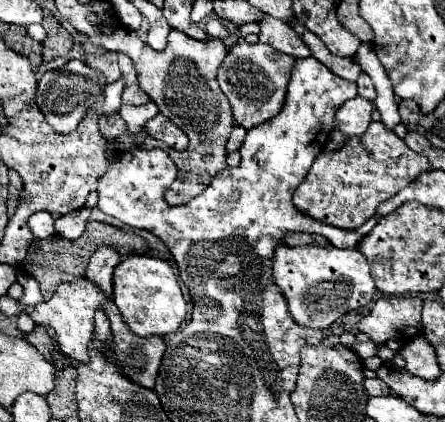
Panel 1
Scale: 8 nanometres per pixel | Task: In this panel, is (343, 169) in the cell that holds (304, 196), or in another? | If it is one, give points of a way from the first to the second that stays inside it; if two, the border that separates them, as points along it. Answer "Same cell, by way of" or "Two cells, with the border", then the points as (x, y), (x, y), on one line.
Same cell, by way of (322, 181)

